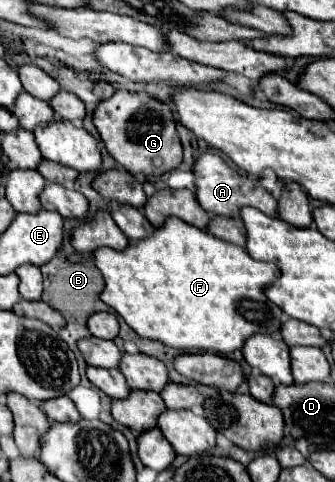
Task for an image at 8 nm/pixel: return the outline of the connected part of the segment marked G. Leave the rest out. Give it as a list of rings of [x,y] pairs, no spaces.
[[[117,91],[111,99],[101,101],[95,109],[93,123],[109,155],[131,175],[163,175],[177,169],[183,161],[181,141],[175,131],[175,117],[165,103],[151,99],[147,93]]]

